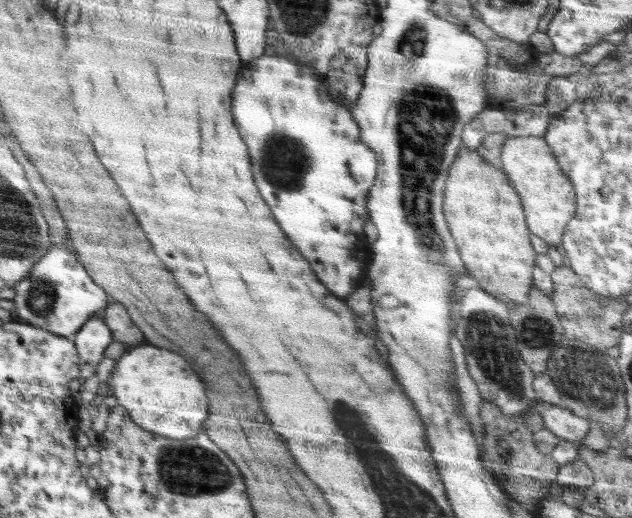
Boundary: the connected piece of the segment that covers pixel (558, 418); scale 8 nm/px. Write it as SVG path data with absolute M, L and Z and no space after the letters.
M551 404L542 415L544 428L549 429L560 440L568 440L582 445L582 439L589 431L589 421L575 415L561 404Z

